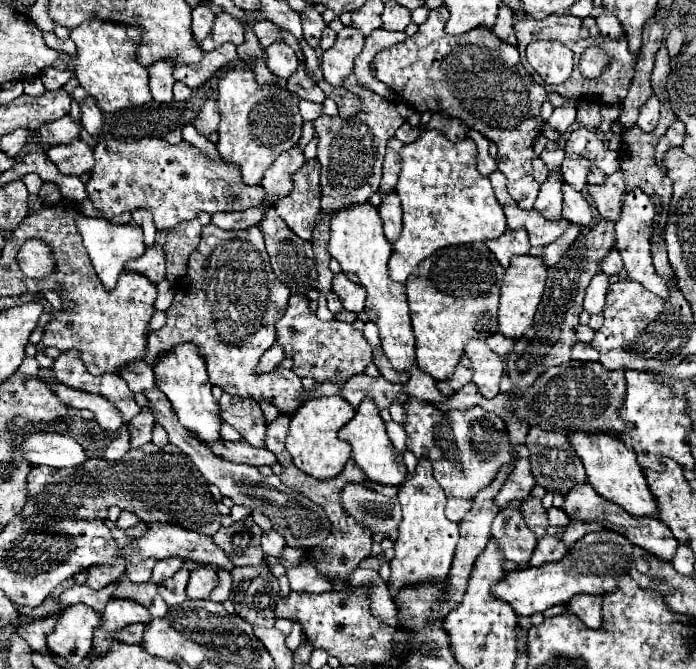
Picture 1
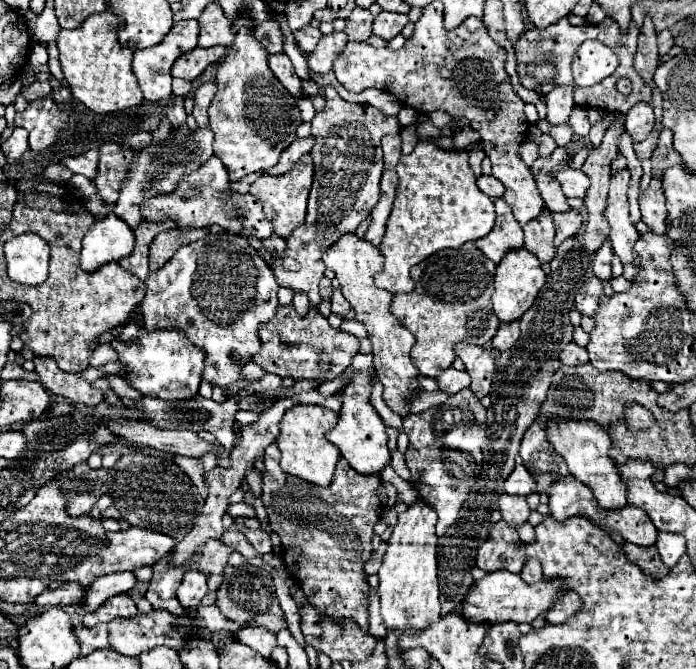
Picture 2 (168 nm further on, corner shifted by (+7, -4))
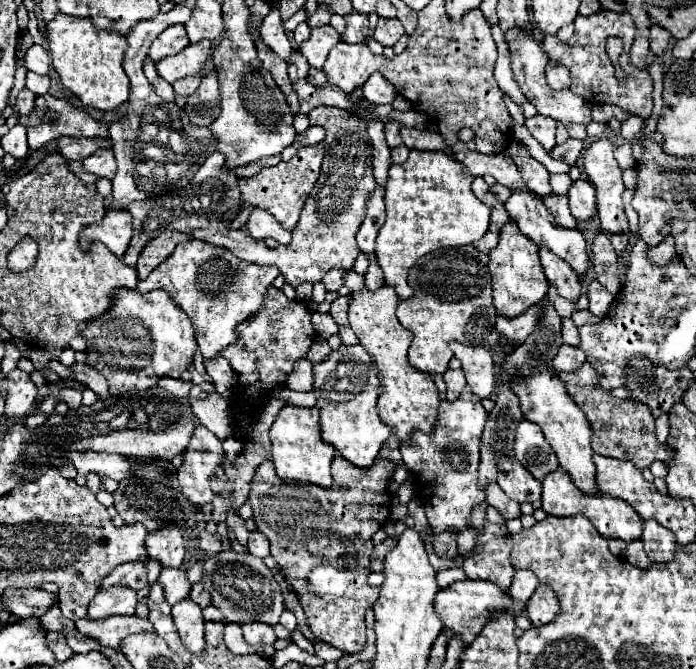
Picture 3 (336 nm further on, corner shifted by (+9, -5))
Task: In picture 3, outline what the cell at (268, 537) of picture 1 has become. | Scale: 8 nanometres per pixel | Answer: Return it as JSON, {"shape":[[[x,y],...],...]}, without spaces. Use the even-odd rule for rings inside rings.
{"shape":[[[259,531],[249,533],[247,551],[249,551],[253,557],[265,557],[265,555],[269,555],[269,541],[267,541],[267,537],[265,537],[263,533],[259,533]]]}

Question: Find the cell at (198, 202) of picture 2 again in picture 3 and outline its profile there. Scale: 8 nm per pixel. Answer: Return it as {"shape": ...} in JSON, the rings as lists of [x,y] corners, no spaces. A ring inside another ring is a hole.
{"shape":[[[253,207],[253,211],[251,211],[245,227],[249,229],[249,235],[253,239],[273,237],[279,243],[289,243],[291,241],[291,231],[283,229],[281,223],[269,211],[259,209],[259,207]]]}

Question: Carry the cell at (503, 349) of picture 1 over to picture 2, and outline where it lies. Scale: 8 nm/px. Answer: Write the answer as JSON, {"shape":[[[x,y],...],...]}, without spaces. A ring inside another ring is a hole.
{"shape":[[[509,322],[509,324],[501,324],[495,338],[491,340],[491,346],[495,350],[511,350],[515,346],[515,342],[519,340],[519,322]]]}

